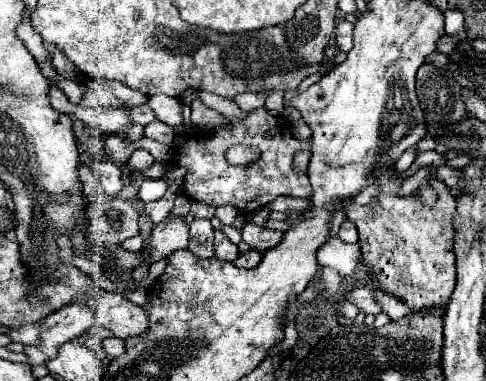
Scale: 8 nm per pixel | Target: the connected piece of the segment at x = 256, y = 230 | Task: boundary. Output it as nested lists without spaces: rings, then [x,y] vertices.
[[[245,223],[243,231],[241,231],[241,237],[253,249],[265,251],[265,249],[275,247],[283,239],[283,233],[281,231],[273,231],[273,229],[265,229],[265,227],[257,227],[253,223]]]

